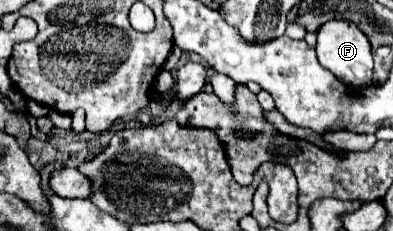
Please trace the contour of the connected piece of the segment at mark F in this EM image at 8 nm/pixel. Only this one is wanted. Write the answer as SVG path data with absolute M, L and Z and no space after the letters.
M329 20L317 32L317 58L323 68L331 70L343 84L351 88L371 86L373 72L372 48L367 36L349 20Z

